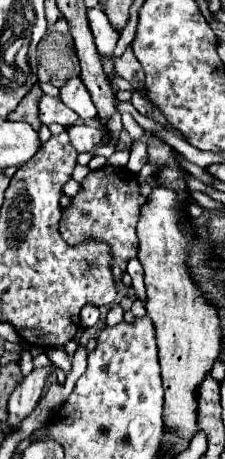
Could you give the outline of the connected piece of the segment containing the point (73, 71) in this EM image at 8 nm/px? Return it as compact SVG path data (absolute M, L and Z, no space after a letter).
M59 16L57 24L51 26L45 38L37 46L39 82L49 82L61 88L69 78L79 76L79 60L73 50L73 38L67 22Z

